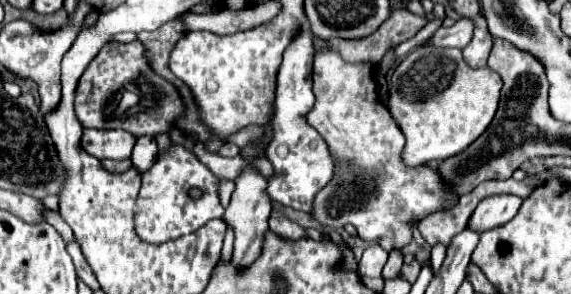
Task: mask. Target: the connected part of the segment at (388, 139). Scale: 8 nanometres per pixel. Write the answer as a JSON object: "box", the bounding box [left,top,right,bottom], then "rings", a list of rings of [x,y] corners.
{"box":[305,48,459,250],"rings":[[[331,48],[315,52],[313,94],[315,94],[315,104],[307,112],[305,120],[327,140],[337,160],[337,176],[333,178],[333,184],[327,184],[327,188],[323,188],[315,196],[313,218],[317,222],[321,222],[325,228],[335,228],[335,230],[341,230],[345,224],[353,224],[361,240],[379,242],[379,244],[385,240],[385,244],[389,244],[389,250],[401,250],[411,242],[411,218],[425,218],[429,216],[429,212],[443,210],[455,204],[459,196],[453,192],[451,184],[447,184],[433,168],[427,166],[411,168],[403,164],[401,152],[405,146],[405,136],[391,118],[389,110],[381,104],[377,92],[375,68],[371,64],[345,62],[339,56],[339,52]]]}

